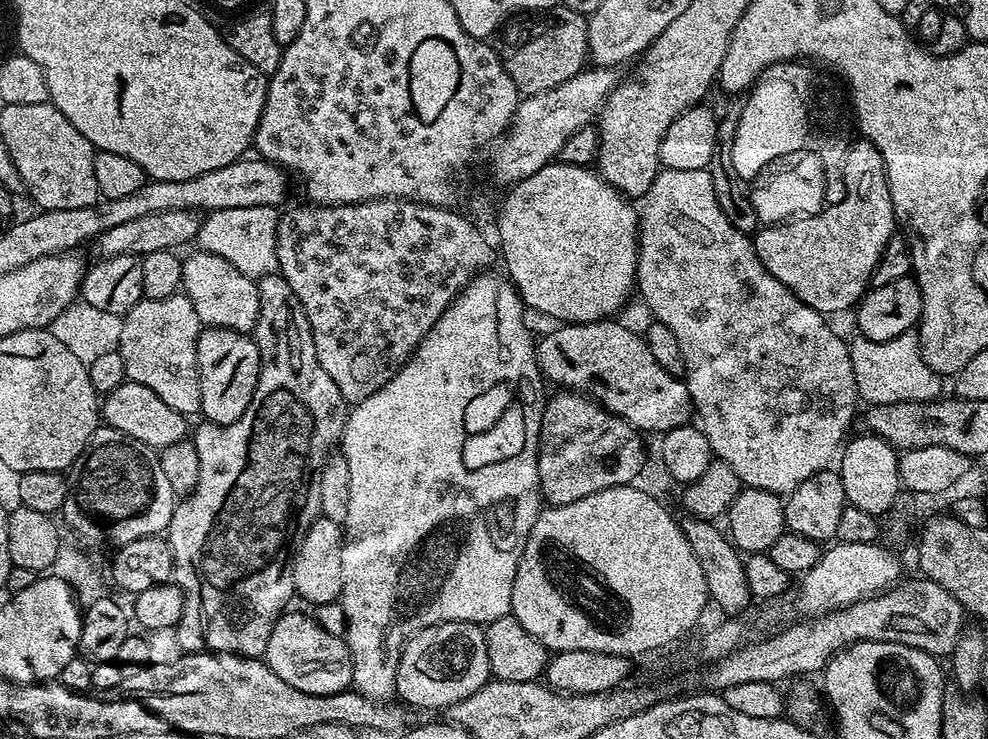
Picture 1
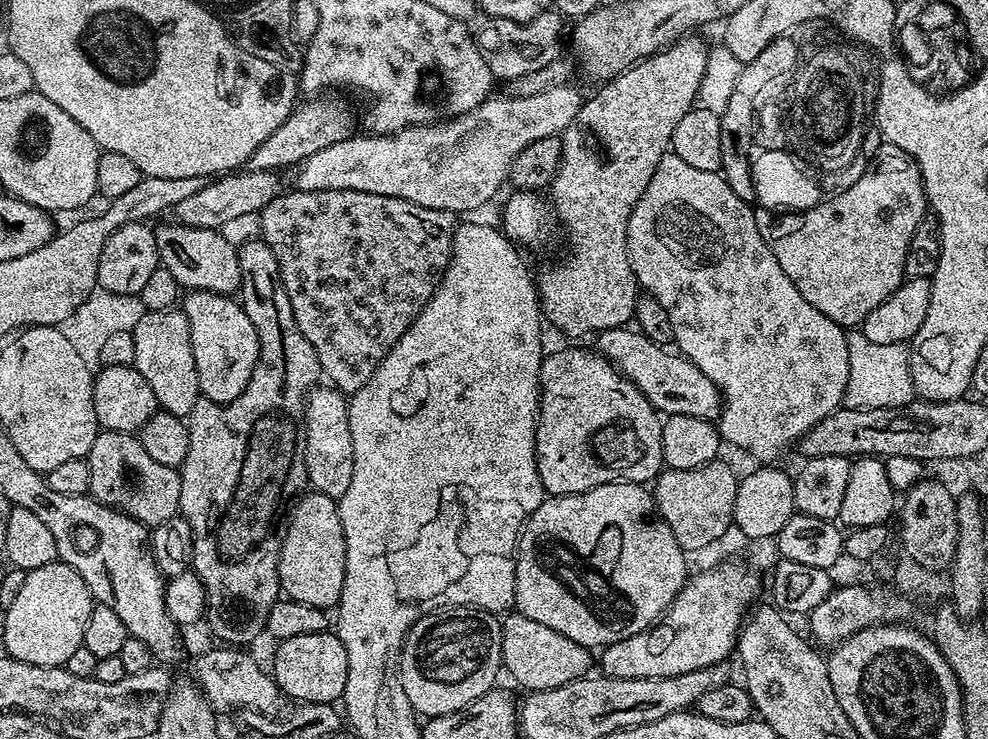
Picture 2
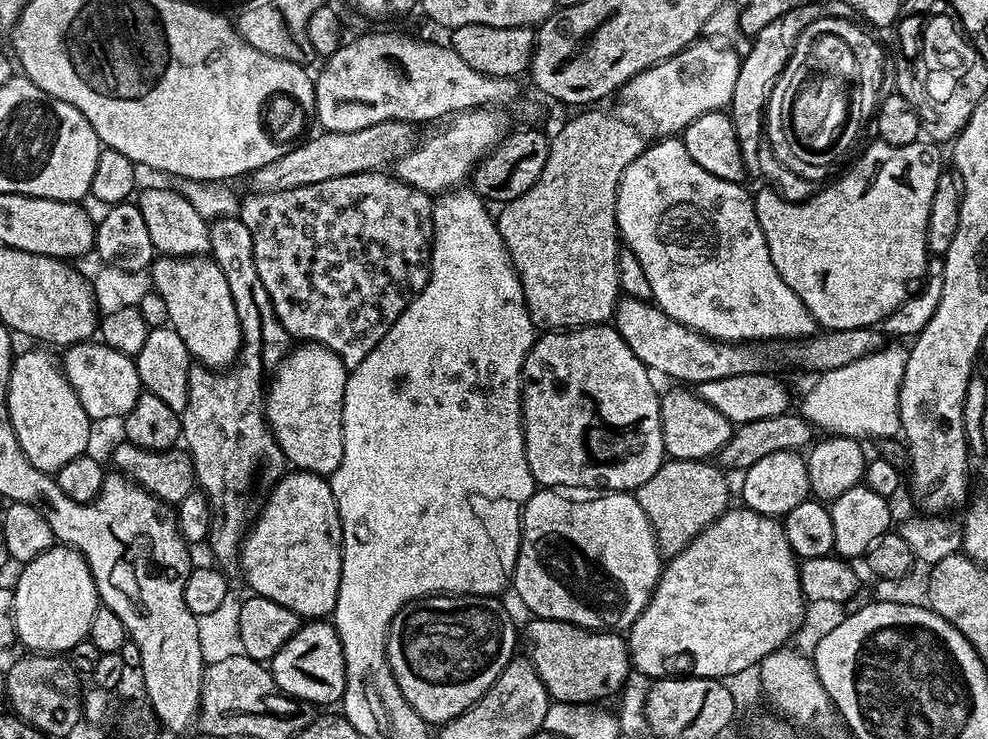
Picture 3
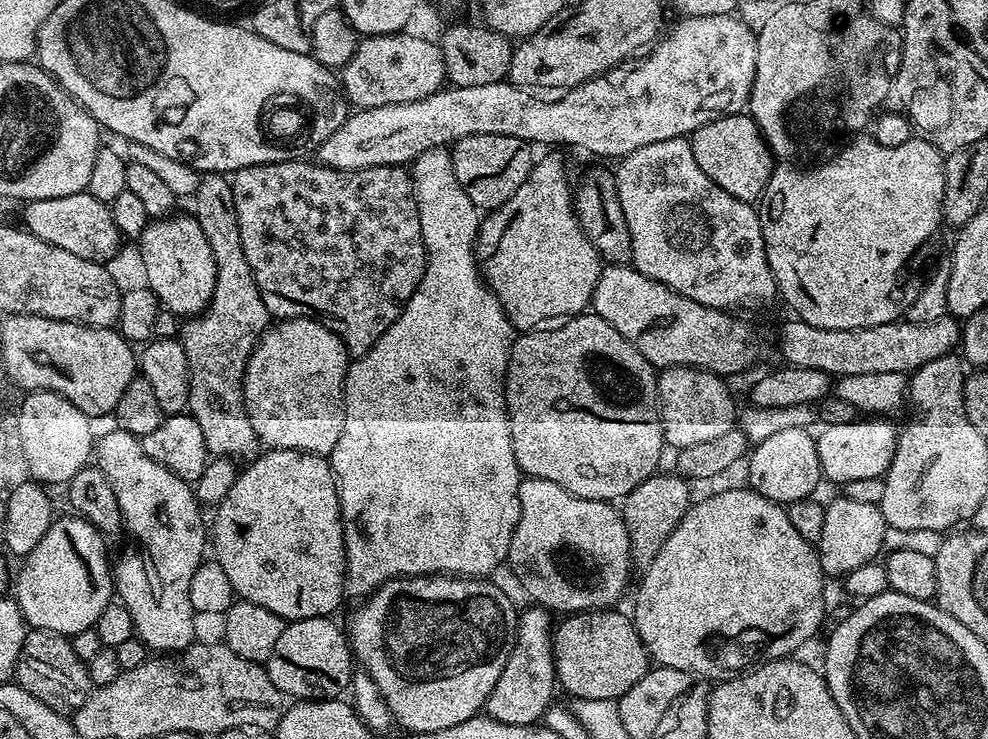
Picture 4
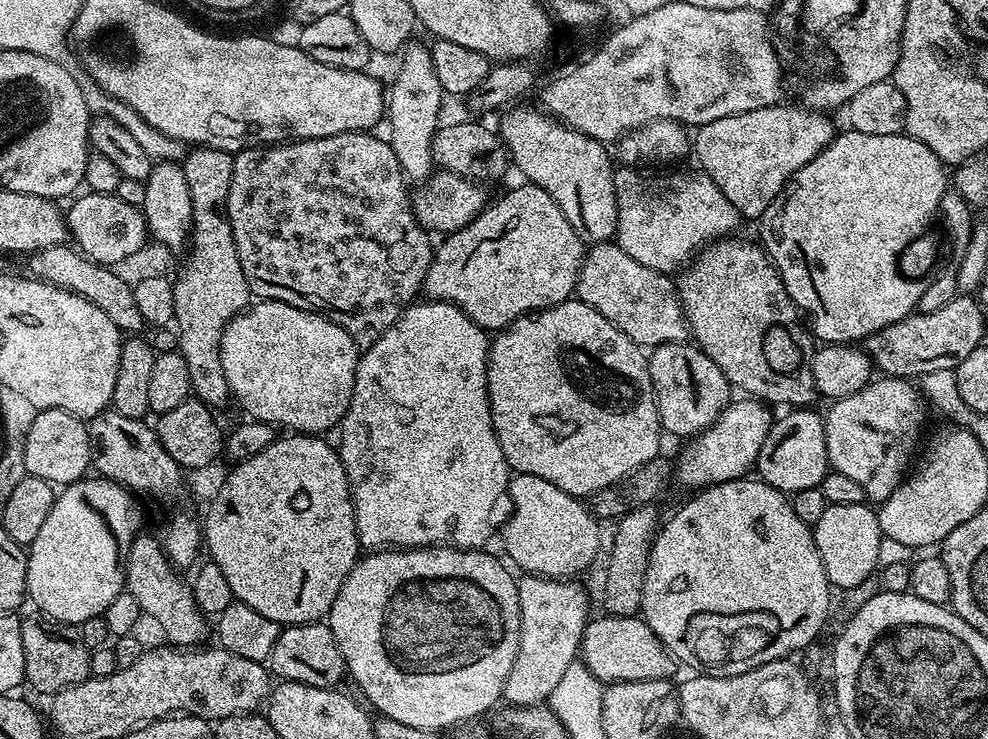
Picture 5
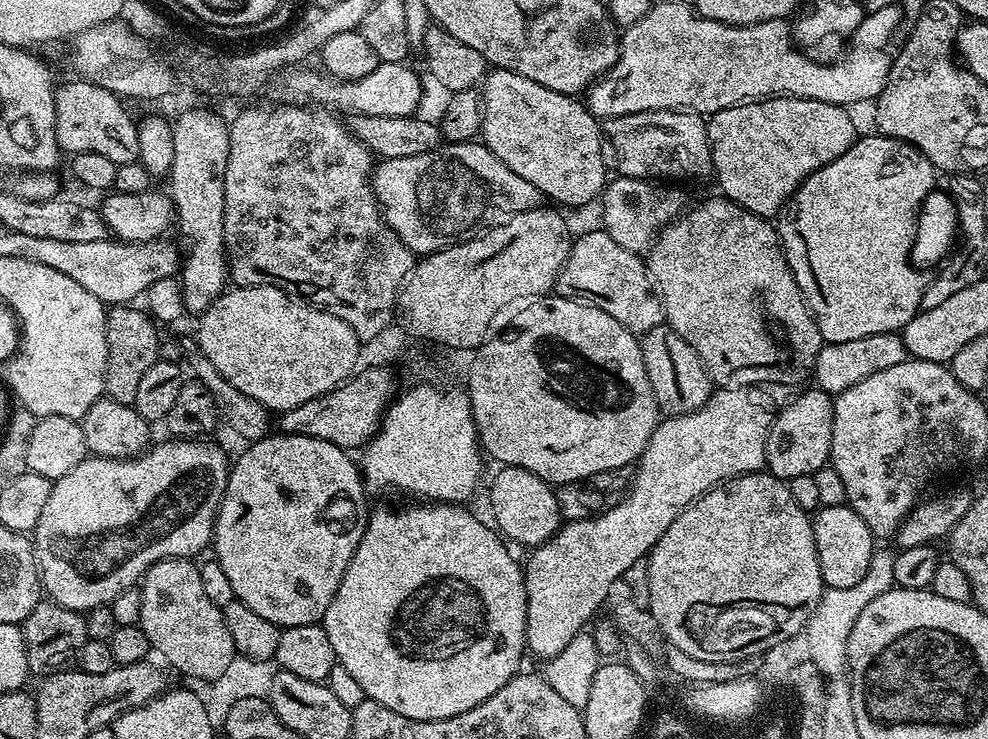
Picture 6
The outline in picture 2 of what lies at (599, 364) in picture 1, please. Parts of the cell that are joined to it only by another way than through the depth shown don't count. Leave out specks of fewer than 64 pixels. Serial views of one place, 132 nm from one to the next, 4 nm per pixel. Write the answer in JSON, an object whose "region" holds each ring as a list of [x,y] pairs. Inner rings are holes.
{"region":[[[632,326],[611,328],[599,333],[595,340],[600,355],[614,364],[629,382],[638,386],[638,390],[642,390],[656,411],[665,417],[693,416],[711,421],[719,417],[722,401],[718,386],[710,382],[710,378],[706,378],[706,374],[702,374],[702,370],[698,370],[698,366],[694,366],[694,362],[690,362],[683,354],[655,344]]]}

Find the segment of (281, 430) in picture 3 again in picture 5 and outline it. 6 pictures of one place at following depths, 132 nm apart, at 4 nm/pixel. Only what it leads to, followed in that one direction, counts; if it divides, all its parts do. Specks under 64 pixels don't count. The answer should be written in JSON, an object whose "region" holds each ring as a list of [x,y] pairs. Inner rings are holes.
{"region":[[[281,300],[253,303],[224,327],[220,357],[228,391],[249,412],[247,415],[251,419],[292,434],[328,434],[324,432],[331,428],[333,431],[348,413],[358,349],[342,326],[319,312],[307,312]]]}

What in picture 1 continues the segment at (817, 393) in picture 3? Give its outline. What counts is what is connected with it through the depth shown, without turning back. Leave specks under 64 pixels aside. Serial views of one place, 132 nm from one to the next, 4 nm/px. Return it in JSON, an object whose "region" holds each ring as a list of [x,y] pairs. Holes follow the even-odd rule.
{"region":[[[915,331],[880,343],[859,334],[854,338],[848,345],[857,395],[869,405],[899,404],[902,401],[925,403],[941,395],[943,379],[926,365],[921,355],[919,335]]]}

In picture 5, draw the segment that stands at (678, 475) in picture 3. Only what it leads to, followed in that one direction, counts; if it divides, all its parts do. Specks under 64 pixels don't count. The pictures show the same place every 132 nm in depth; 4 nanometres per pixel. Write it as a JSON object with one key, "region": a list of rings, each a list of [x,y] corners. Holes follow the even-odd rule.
{"region":[[[652,504],[630,510],[626,515],[615,521],[616,533],[612,536],[612,549],[608,552],[608,565],[604,568],[604,608],[603,611],[609,616],[635,616],[641,611],[642,590],[646,578],[646,566],[650,558],[652,541],[656,539],[658,525],[662,516],[655,512]]]}

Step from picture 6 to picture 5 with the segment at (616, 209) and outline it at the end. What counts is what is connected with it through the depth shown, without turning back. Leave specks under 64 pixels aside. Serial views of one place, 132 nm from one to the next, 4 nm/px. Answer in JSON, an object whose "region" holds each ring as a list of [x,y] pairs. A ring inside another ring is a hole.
{"region":[[[627,166],[615,169],[618,222],[614,240],[634,262],[642,262],[650,270],[676,274],[701,248],[714,240],[731,237],[735,233],[732,231],[742,223],[742,217],[706,173],[668,171],[672,170]]]}

